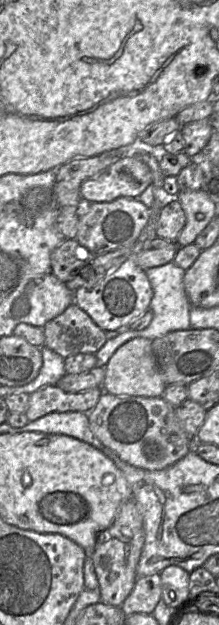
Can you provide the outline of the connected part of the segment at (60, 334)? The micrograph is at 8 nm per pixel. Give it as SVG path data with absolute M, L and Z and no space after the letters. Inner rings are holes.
M76 303L43 327L44 346L63 358L79 353L95 354L106 342L105 331Z

